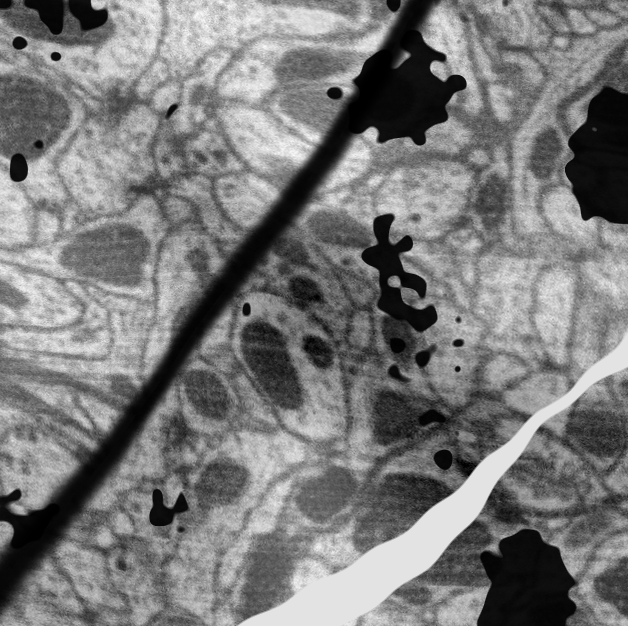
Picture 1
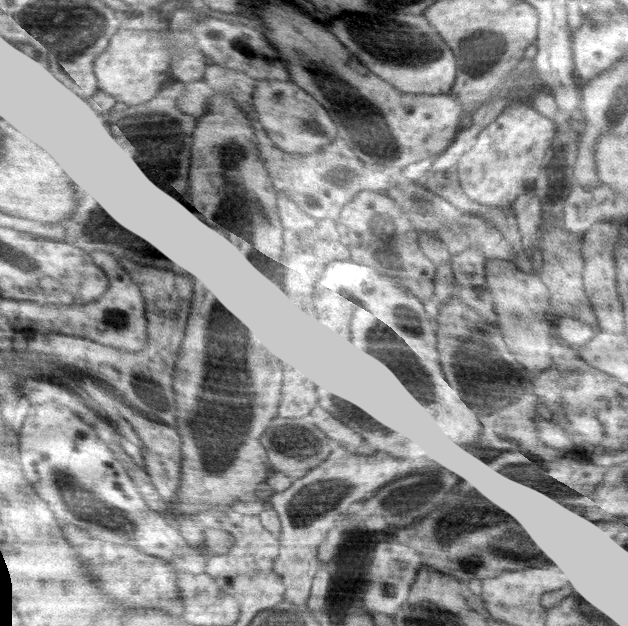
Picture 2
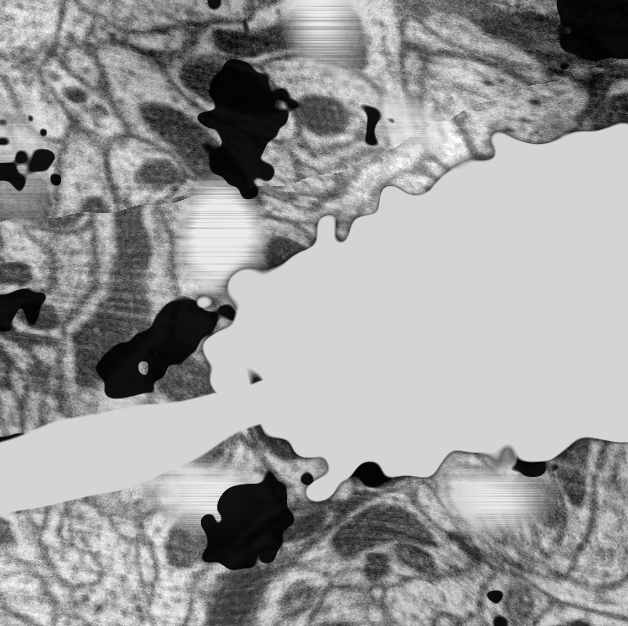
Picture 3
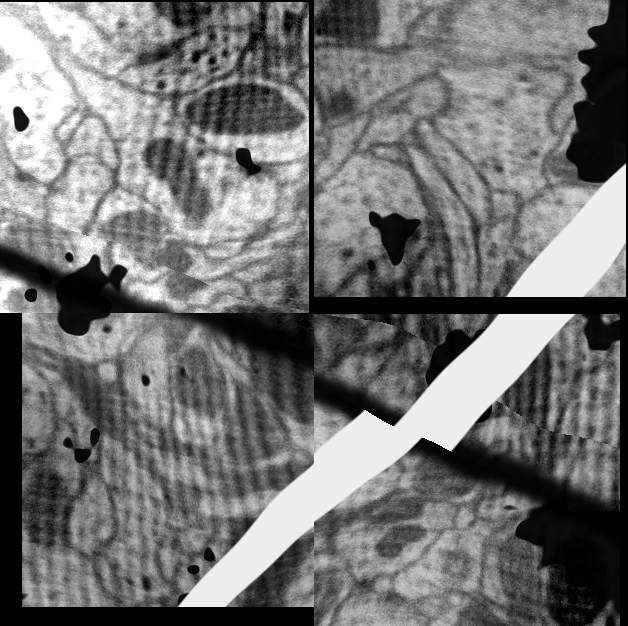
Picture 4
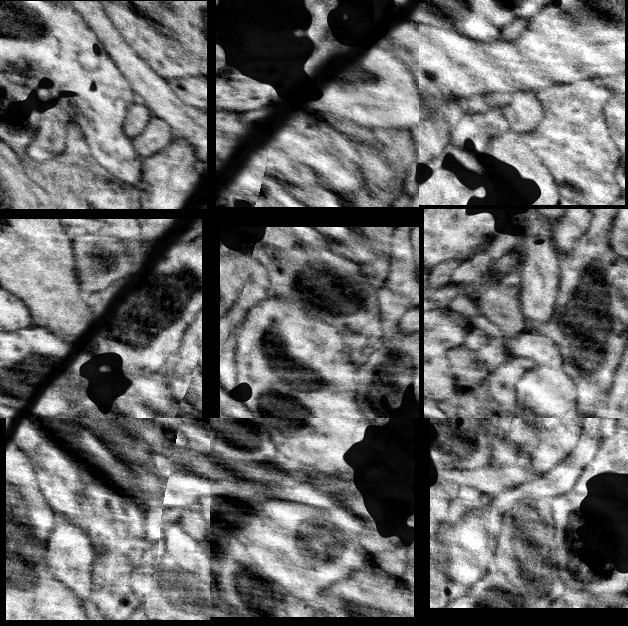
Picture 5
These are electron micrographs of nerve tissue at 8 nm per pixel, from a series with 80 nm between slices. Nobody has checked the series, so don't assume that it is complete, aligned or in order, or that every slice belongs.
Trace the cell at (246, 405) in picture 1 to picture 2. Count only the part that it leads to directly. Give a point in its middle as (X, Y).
(337, 432)

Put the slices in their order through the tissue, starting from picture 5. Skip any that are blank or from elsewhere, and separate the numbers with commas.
5, 4, 3, 2, 1

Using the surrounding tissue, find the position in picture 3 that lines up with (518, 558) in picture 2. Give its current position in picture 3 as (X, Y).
(416, 570)

